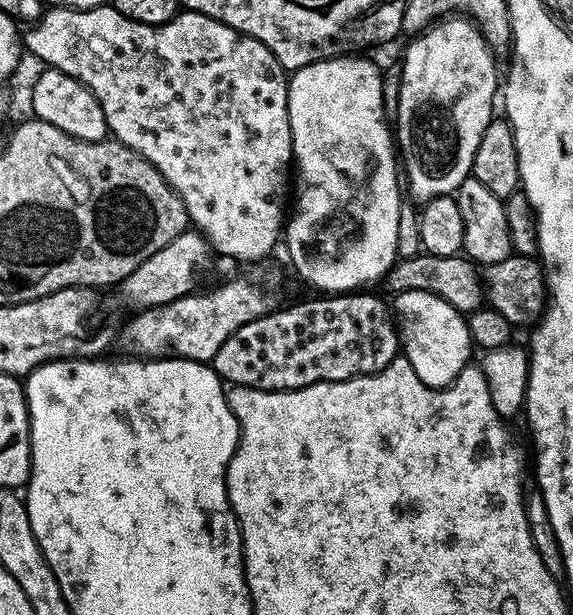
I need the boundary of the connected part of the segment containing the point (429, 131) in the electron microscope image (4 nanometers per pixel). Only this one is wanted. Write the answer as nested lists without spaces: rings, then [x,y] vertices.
[[[444,16],[431,23],[426,30],[420,30],[410,39],[407,51],[403,54],[403,71],[399,74],[399,103],[395,106],[395,122],[397,127],[397,150],[401,155],[401,166],[405,171],[405,186],[411,189],[411,194],[419,204],[425,203],[431,198],[440,198],[446,194],[454,195],[459,185],[466,178],[472,177],[473,156],[477,156],[477,144],[481,144],[481,136],[487,125],[493,121],[491,105],[497,102],[497,82],[495,86],[495,58],[491,45],[483,39],[483,33],[479,27],[466,16]]]

